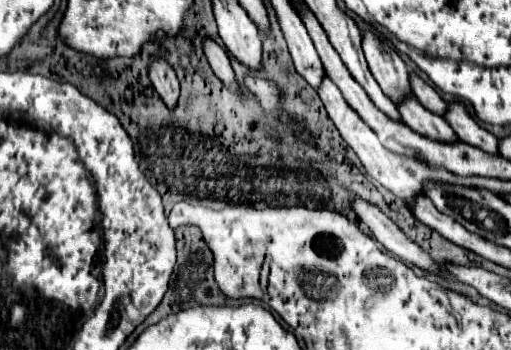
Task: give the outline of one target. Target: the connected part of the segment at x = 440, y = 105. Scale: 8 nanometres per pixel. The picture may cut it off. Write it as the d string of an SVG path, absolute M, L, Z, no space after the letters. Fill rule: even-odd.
M412 73L412 77L410 77L410 83L412 83L412 89L414 89L416 99L418 99L428 111L432 111L432 113L436 113L436 115L440 115L440 117L446 115L448 103L446 103L430 85L426 85L426 83L424 83L418 75L414 75L414 73Z

